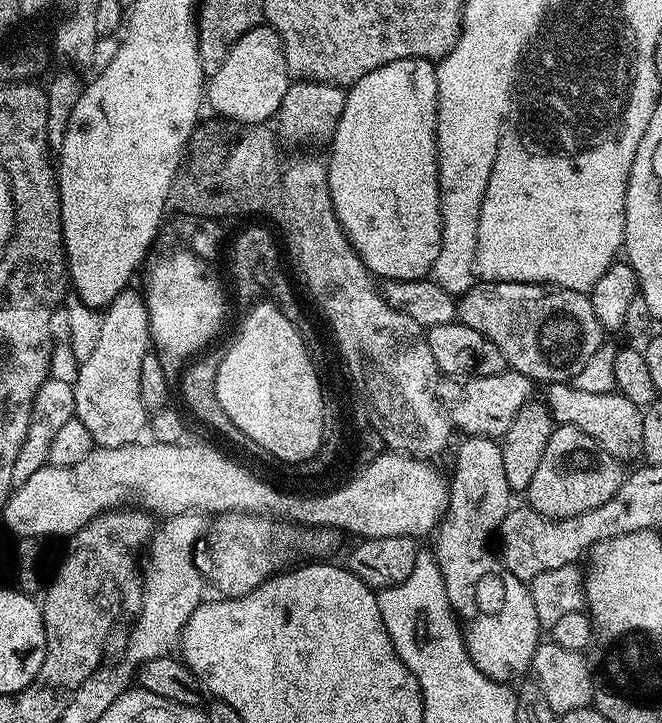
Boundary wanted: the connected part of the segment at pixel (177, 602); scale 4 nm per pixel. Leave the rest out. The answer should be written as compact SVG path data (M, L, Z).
M200 510L175 513L163 521L160 529L153 531L150 536L152 544L152 569L144 580L144 605L140 612L144 616L156 616L152 620L152 636L139 636L132 632L128 636L128 649L124 656L132 663L132 666L144 664L147 660L156 659L171 653L178 644L178 628L172 625L168 616L173 616L177 622L185 621L194 614L199 604L205 603L204 584L206 588L206 576L198 565L192 561L192 551L196 543L205 535L205 513Z

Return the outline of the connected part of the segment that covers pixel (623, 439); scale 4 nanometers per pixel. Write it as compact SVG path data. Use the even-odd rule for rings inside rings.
M575 388L573 392L546 392L546 403L557 425L569 424L582 429L615 460L629 462L628 460L641 459L644 450L642 446L644 414L641 405L630 402L630 398L620 395L615 390L606 394L589 394L586 390Z

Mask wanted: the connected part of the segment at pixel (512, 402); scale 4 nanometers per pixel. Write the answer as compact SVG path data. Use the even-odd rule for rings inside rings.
M511 370L489 376L444 376L436 388L436 397L457 431L462 430L468 436L486 436L496 440L503 437L517 417L522 403L520 383L520 373Z

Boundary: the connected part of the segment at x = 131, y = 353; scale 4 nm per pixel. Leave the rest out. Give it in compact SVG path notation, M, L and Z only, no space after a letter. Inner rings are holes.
M135 287L124 288L118 298L109 304L100 321L100 333L95 349L90 358L79 365L77 380L72 385L74 402L76 403L75 419L90 430L93 445L102 448L117 448L127 444L135 444L145 435L146 425L150 420L150 413L142 402L142 358L150 350L150 337L148 335L148 305L145 297L135 292Z

